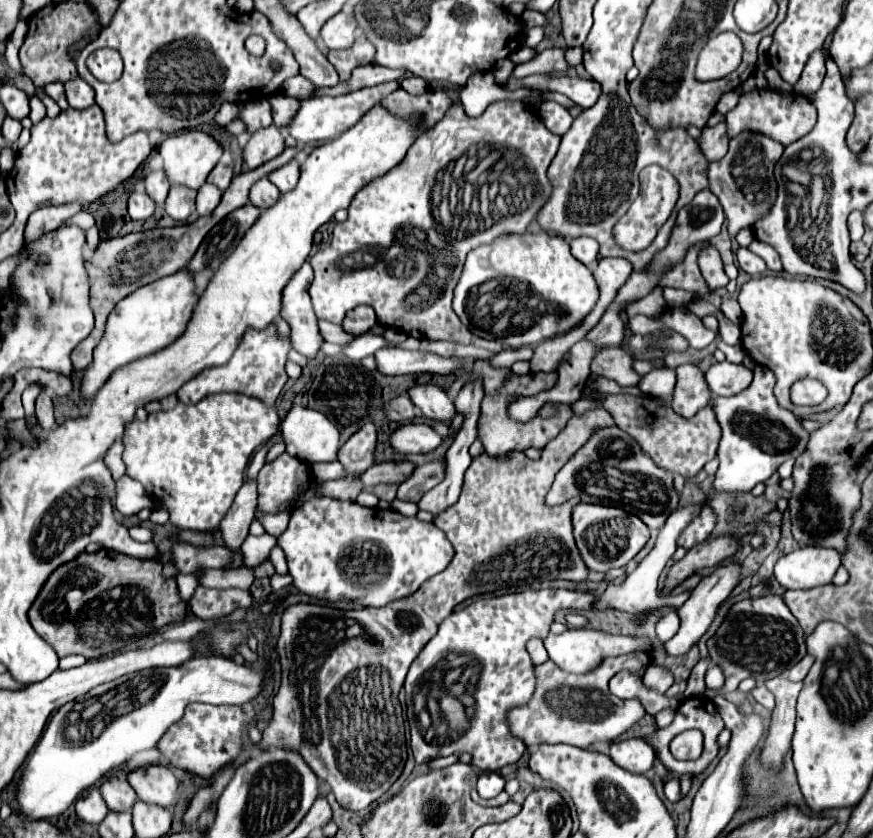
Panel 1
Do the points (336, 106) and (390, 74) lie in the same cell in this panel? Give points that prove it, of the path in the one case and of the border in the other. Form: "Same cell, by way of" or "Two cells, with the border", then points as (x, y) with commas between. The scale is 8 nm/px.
Two cells, with the border (335, 96), (343, 95), (361, 88), (373, 87), (382, 83), (389, 83), (390, 81), (400, 82)

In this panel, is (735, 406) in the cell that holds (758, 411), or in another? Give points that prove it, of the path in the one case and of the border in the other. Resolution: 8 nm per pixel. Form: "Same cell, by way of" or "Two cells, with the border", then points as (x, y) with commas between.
Same cell, by way of (746, 407)

